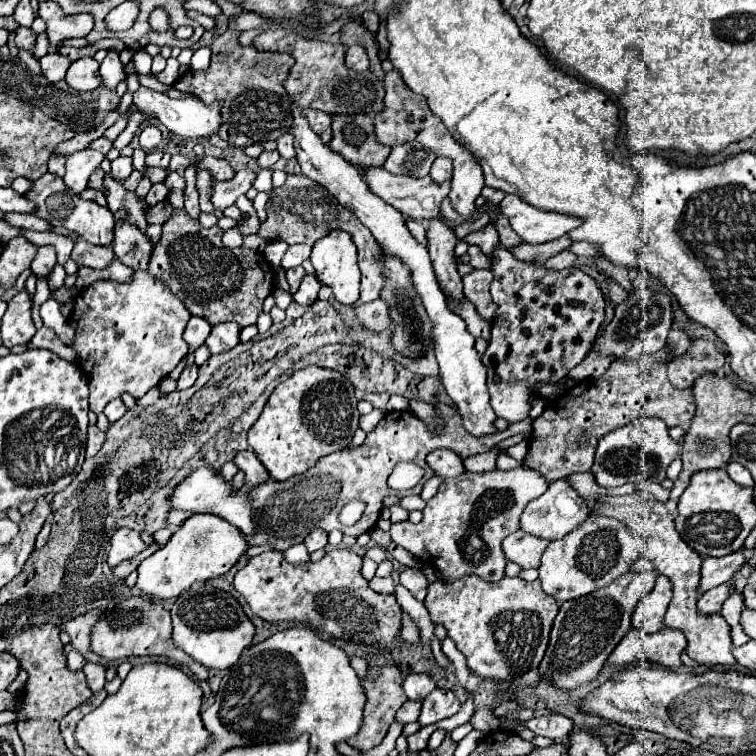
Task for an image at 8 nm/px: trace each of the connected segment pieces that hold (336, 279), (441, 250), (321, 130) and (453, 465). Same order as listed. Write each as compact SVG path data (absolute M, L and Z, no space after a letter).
M329 232L311 252L315 276L321 284L329 286L333 296L345 306L353 306L359 300L357 252L349 238L347 232Z
M433 218L429 220L427 226L427 240L429 240L427 244L429 256L441 290L453 296L453 300L463 300L463 282L461 274L457 272L457 258L453 252L457 244L453 228L441 222L439 218Z
M303 110L303 116L309 120L311 130L321 138L323 144L331 142L331 116L327 116L325 112L315 112L315 110Z
M435 450L427 456L427 464L441 478L453 478L465 472L463 458L453 450Z

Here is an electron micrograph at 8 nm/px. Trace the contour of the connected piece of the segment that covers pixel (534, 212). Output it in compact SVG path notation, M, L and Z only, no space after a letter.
M505 194L501 200L501 212L509 218L513 230L527 244L541 244L549 240L557 240L565 236L569 230L583 224L581 218L539 210L527 202L523 202L517 194Z

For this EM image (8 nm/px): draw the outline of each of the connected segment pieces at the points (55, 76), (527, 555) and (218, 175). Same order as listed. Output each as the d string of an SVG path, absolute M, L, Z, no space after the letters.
M53 52L53 54L43 56L39 62L41 62L43 74L45 74L45 78L49 82L63 80L65 74L67 74L67 70L69 70L69 66L71 66L71 62L63 54L59 54L59 52Z
M517 530L503 540L503 552L507 560L517 562L521 568L539 568L539 560L547 544L549 542L543 538Z
M205 156L201 162L199 162L201 168L209 168L209 172L213 174L215 180L231 180L235 176L233 168L221 160L221 158L211 158L211 156Z

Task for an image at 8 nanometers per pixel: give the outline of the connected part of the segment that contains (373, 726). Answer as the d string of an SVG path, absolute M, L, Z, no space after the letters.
M387 664L387 666L369 666L367 680L363 682L365 696L367 696L367 704L363 708L363 726L359 728L359 732L355 736L351 736L347 740L349 746L357 748L359 752L367 752L367 750L371 750L373 746L377 746L385 738L387 728L395 720L397 710L407 700L407 696L405 696L405 692L403 692L401 686L403 686L403 674L401 674L401 670L397 666L393 666L393 664Z

